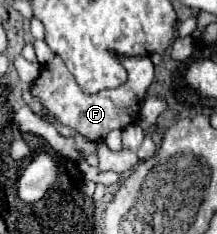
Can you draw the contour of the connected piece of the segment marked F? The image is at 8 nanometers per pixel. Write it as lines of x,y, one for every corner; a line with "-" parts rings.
149,56
119,58
121,64
127,68
127,82
113,90
101,90
97,94
85,94
79,84
75,82
73,74
67,70
65,62
61,58
55,58
53,62
45,64
39,78
33,84
33,96
41,102
47,114
59,118
65,126
77,130
85,138
93,142
103,142
107,134
115,128
123,130
125,126
137,122
141,114
141,106
145,102
145,92
153,82
153,62

